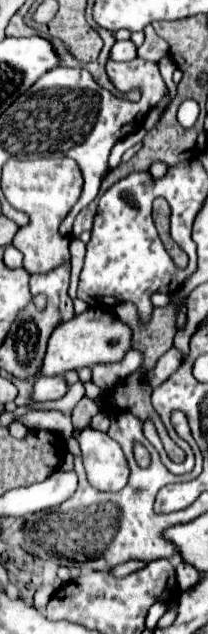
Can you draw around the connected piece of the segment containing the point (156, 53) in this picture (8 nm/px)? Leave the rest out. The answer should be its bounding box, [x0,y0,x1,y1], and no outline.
[138,25,169,63]

